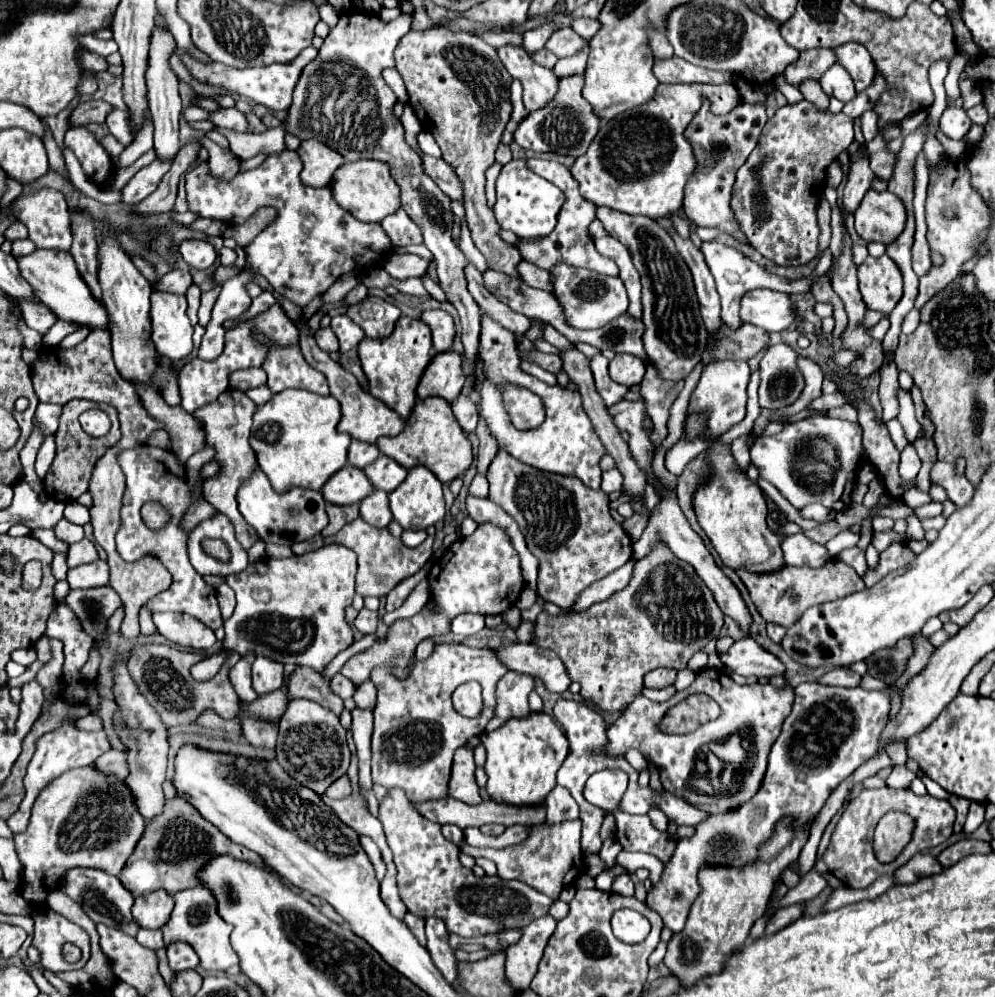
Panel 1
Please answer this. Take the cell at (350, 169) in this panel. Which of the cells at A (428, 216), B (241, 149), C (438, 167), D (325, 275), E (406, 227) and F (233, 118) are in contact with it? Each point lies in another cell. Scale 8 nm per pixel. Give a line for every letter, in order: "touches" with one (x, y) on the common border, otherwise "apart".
A: touches (389, 171)
B: apart
C: apart
D: touches (348, 211)
E: touches (390, 214)
F: apart

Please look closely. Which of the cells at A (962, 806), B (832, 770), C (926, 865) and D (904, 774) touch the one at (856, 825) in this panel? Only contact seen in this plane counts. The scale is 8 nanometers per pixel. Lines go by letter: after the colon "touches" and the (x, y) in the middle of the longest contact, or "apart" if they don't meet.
A: touches (954, 812)
B: apart
C: touches (909, 860)
D: touches (897, 788)

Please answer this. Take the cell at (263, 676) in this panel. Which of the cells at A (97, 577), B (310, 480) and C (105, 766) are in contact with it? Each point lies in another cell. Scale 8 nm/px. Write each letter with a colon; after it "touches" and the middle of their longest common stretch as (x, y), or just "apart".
A: apart
B: apart
C: apart

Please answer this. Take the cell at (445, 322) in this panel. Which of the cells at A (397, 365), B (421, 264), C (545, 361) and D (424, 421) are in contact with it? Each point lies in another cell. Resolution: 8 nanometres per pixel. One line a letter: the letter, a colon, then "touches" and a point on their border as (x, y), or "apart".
A: touches (430, 330)
B: apart
C: apart
D: apart

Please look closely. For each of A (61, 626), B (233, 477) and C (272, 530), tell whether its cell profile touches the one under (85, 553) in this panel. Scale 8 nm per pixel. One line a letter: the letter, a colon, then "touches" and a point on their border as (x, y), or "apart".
A: apart
B: apart
C: apart

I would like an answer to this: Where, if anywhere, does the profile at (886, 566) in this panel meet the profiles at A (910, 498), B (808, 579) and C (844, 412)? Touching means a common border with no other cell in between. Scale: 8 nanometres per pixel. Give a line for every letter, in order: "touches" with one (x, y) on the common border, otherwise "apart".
A: apart
B: touches (863, 581)
C: apart

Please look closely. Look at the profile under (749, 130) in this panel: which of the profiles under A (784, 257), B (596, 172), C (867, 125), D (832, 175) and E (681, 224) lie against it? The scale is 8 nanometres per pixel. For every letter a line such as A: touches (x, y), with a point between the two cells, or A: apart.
A: touches (734, 183)
B: touches (690, 144)
C: apart
D: apart
E: touches (685, 217)

